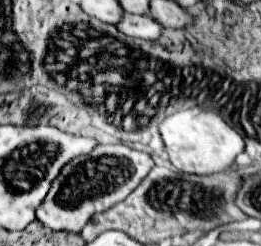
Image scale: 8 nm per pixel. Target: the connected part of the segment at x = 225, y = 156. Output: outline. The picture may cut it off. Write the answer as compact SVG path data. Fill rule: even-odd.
M190 107L168 115L160 123L160 135L170 163L182 173L210 175L228 169L236 155L244 151L244 141L236 129L232 129L220 113L202 107Z

